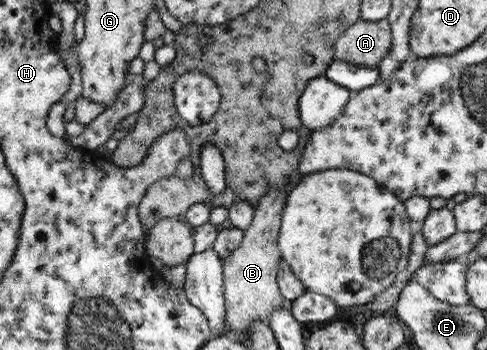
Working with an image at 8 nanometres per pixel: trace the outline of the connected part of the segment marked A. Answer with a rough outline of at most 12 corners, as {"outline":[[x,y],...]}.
{"outline":[[388,19],[359,20],[336,58],[379,68],[393,46]]}

